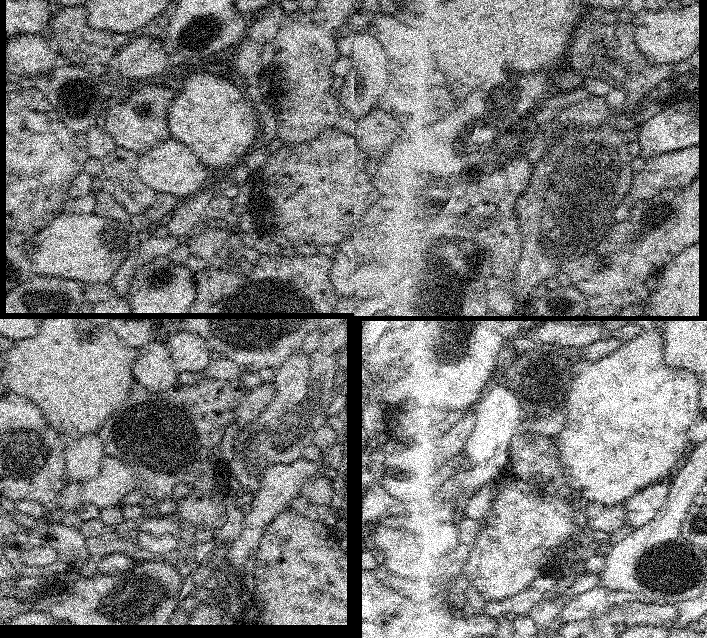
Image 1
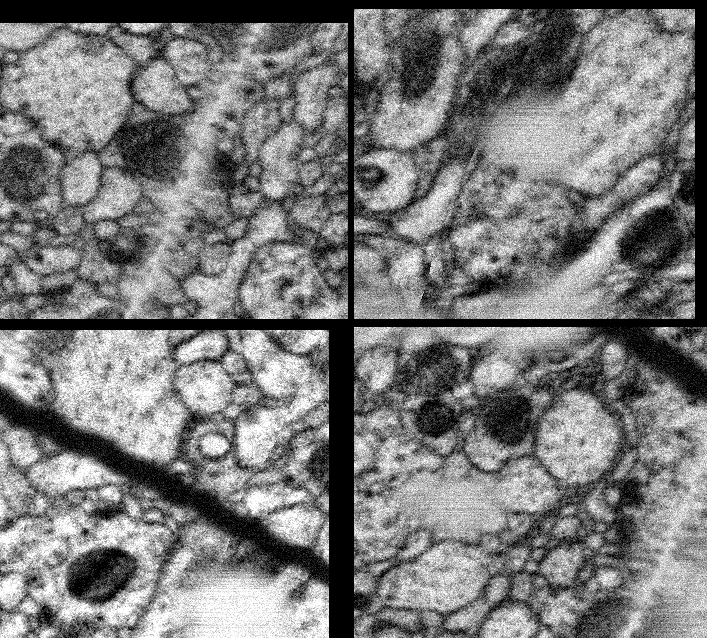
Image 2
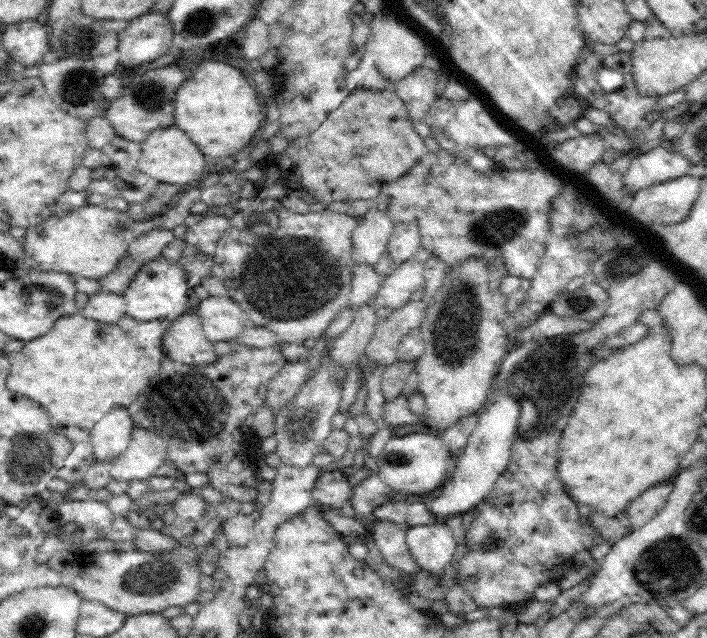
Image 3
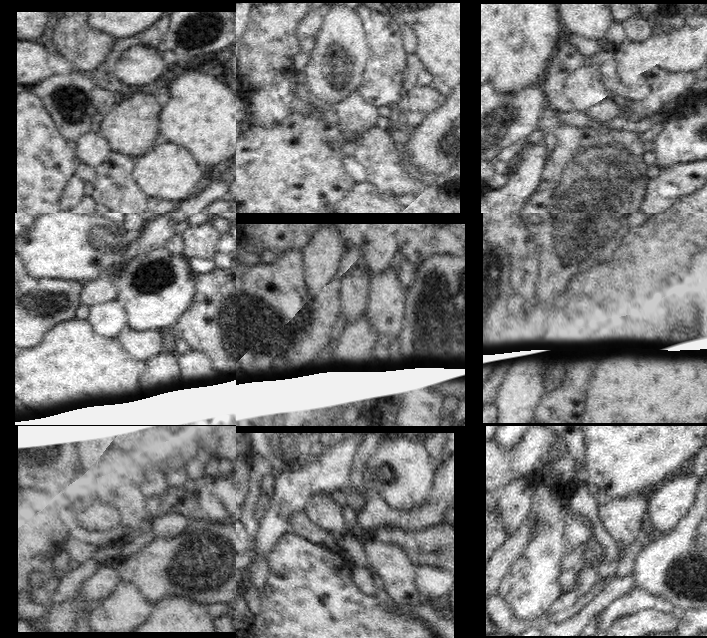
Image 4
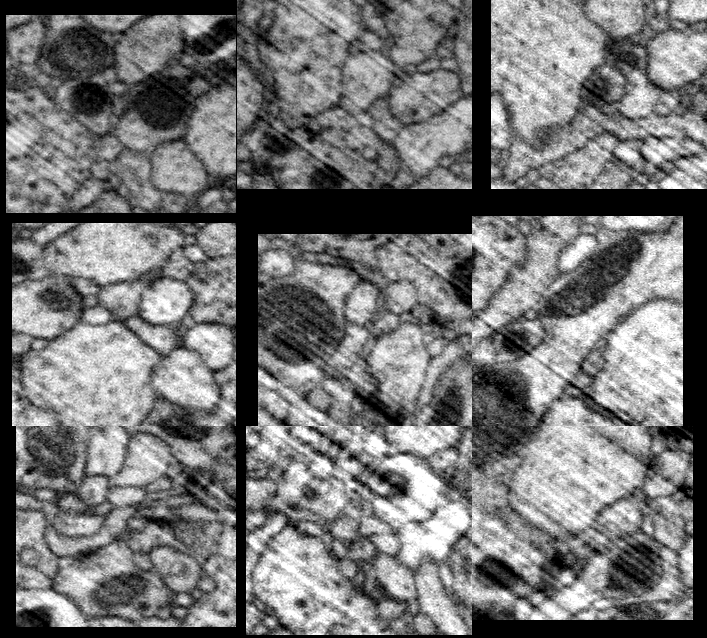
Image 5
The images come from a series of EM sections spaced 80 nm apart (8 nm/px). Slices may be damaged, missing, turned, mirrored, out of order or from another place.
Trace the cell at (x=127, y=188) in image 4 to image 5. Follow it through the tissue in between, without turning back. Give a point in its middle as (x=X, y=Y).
(x=131, y=170)

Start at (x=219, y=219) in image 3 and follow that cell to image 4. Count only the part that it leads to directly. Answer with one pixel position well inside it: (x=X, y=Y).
(x=199, y=241)

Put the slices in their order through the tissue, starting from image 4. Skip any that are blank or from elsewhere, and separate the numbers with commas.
4, 1, 3, 2, 5

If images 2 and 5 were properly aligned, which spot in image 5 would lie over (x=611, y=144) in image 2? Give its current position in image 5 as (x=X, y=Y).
(x=586, y=481)

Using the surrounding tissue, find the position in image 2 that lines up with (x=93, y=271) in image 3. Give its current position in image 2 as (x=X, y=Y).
(x=446, y=604)

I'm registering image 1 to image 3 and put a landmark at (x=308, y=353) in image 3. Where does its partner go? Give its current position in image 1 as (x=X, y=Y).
(x=273, y=385)

